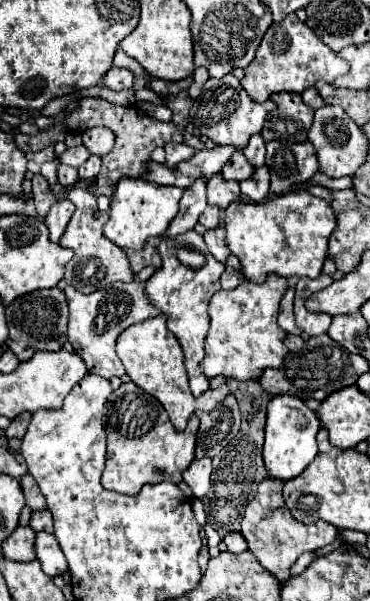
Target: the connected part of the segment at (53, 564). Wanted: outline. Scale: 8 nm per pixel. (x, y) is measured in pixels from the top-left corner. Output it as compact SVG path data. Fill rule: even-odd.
M37 533L33 549L35 549L37 559L41 561L43 571L49 577L63 575L63 571L67 571L67 561L65 561L65 555L63 555L55 535L51 535L51 533Z

